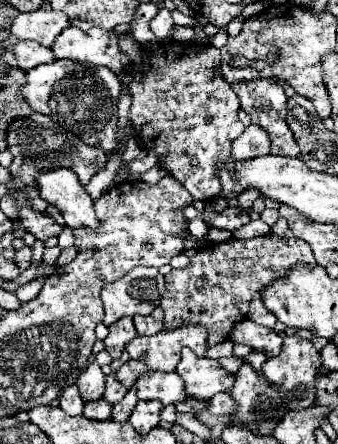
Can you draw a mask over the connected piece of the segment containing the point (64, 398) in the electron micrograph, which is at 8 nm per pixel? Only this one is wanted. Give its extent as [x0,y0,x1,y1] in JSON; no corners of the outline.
[60,385,84,415]

